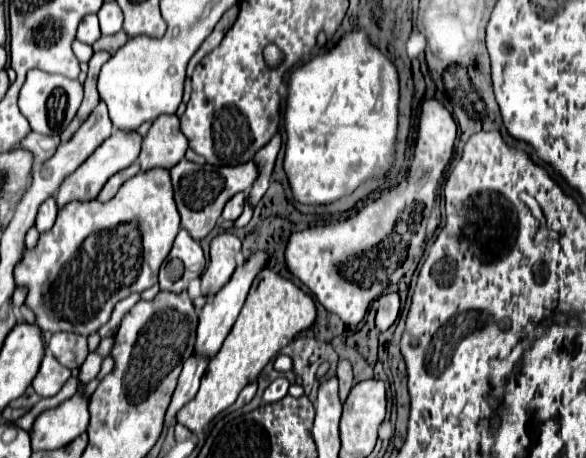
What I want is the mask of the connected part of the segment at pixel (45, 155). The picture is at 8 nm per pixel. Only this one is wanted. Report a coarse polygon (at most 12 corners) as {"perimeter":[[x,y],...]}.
{"perimeter":[[30,132],[16,148],[36,156],[36,168],[54,156],[58,136]]}

